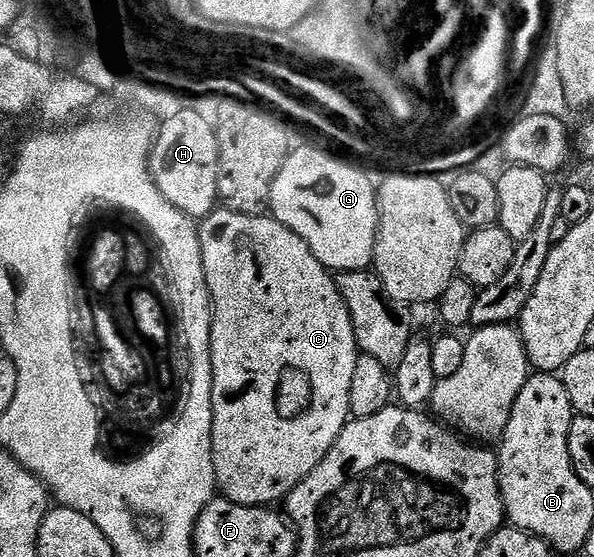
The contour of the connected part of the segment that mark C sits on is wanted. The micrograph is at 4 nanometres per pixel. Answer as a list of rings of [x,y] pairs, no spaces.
[[[216,210],[210,212],[207,216],[202,217],[201,223],[198,225],[199,241],[201,242],[201,258],[205,262],[205,282],[209,282],[209,294],[211,295],[211,313],[213,314],[213,326],[211,327],[211,361],[213,362],[213,466],[215,467],[215,482],[218,491],[222,493],[226,499],[244,504],[245,506],[253,506],[261,508],[264,506],[275,506],[275,503],[286,501],[287,495],[300,484],[305,477],[311,473],[314,468],[321,462],[321,458],[325,458],[325,454],[329,454],[329,450],[333,446],[333,442],[337,442],[337,438],[341,434],[341,430],[347,424],[351,416],[351,407],[349,406],[349,386],[353,383],[353,366],[357,366],[357,358],[360,356],[359,346],[355,343],[355,335],[353,334],[353,322],[349,318],[349,310],[345,306],[345,302],[341,298],[341,294],[335,285],[335,276],[325,267],[322,262],[313,254],[313,250],[309,250],[309,246],[297,234],[293,234],[293,230],[289,230],[280,220],[272,218],[270,215],[265,216],[246,216],[245,214],[237,214],[226,210]]]

